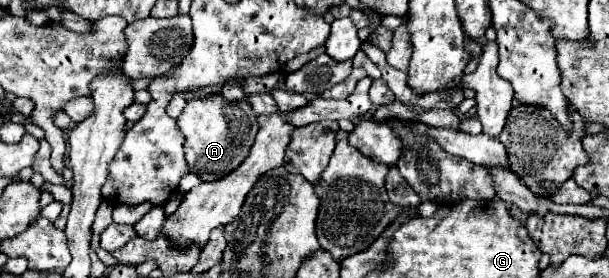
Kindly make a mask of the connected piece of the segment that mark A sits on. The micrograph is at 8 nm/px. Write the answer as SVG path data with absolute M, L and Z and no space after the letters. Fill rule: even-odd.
M213 92L187 100L185 110L177 118L177 126L185 136L185 158L189 172L197 174L203 182L219 180L233 172L249 154L249 148L259 130L257 116L249 102L227 102L223 94Z

